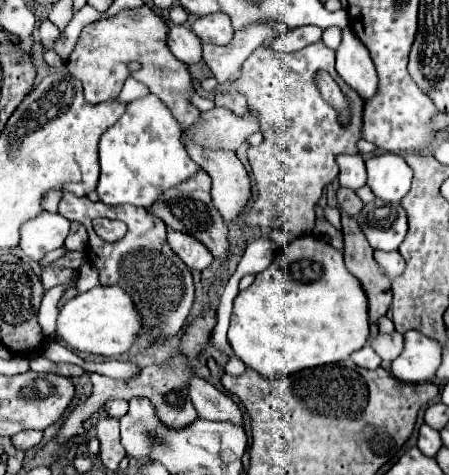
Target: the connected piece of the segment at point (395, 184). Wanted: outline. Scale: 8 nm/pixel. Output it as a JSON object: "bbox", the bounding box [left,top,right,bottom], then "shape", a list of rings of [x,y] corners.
{"bbox":[365,153,413,203],"shape":[[[385,153],[379,157],[369,157],[365,163],[367,185],[373,189],[375,197],[381,197],[385,203],[395,203],[407,195],[413,171],[401,155]]]}

